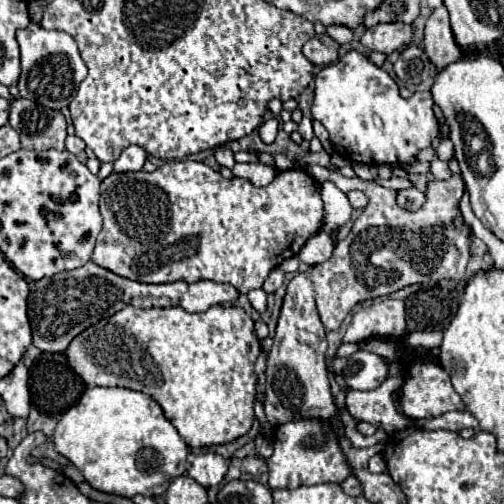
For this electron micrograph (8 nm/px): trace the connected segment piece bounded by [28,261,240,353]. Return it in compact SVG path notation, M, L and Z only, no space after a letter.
M88 261L84 267L74 271L62 271L50 279L40 279L34 283L34 289L28 297L28 319L32 325L32 339L40 351L62 353L68 349L70 341L78 337L90 325L112 317L126 305L134 305L140 309L150 307L182 307L188 313L202 313L212 305L234 303L240 297L234 285L220 285L214 281L196 281L196 283L164 283L164 285L148 285L130 281L114 275L108 269L98 267Z

